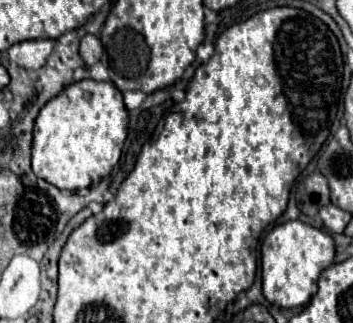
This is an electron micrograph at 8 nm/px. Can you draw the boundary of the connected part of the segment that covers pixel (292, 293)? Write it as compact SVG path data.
M288 221L274 227L260 247L262 293L276 307L302 307L318 291L318 277L334 263L334 239L302 221Z

